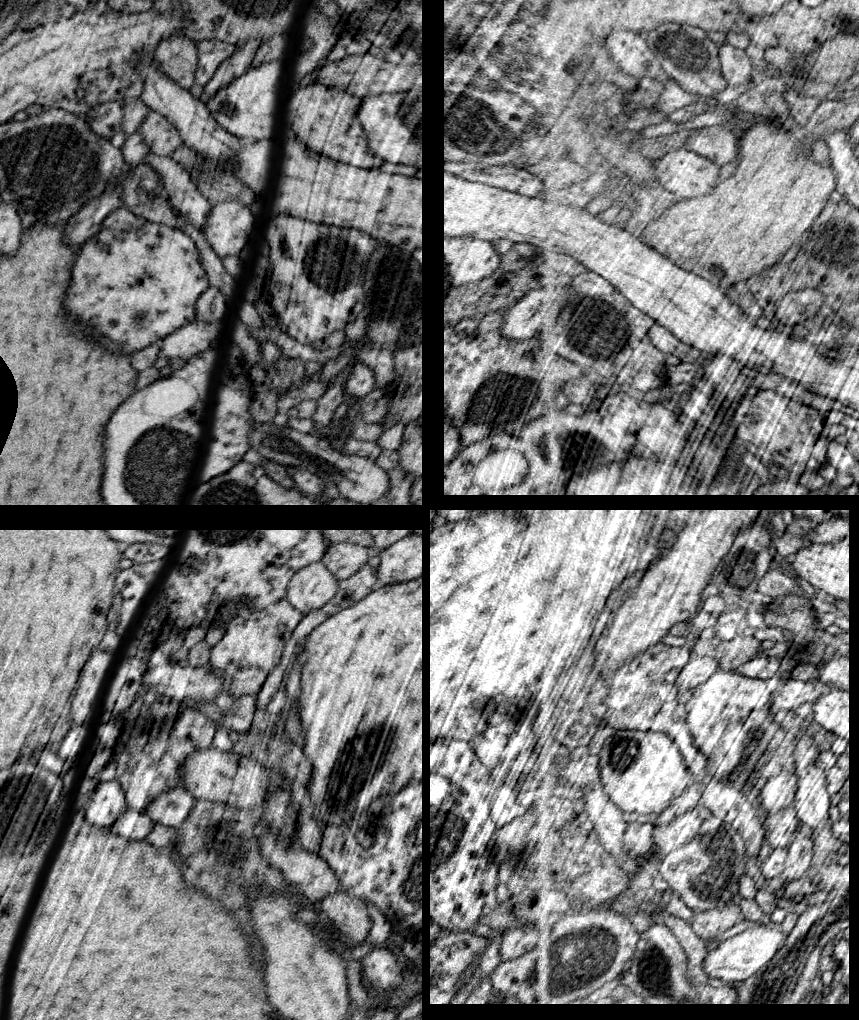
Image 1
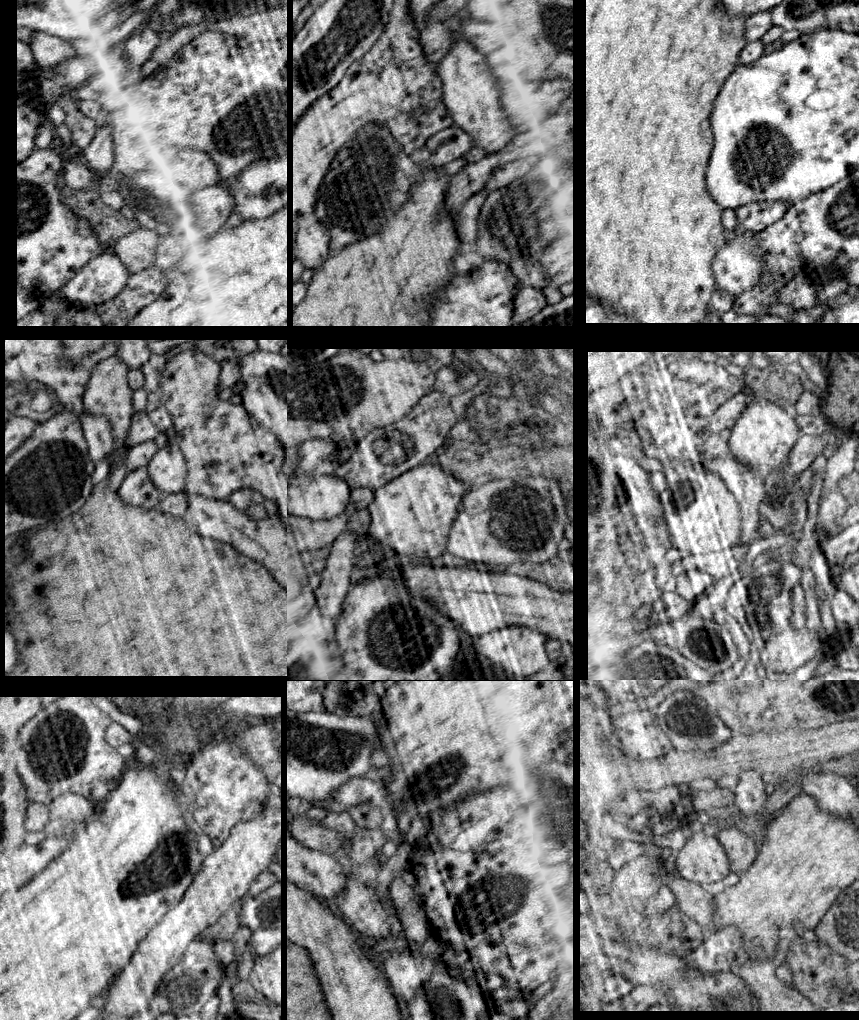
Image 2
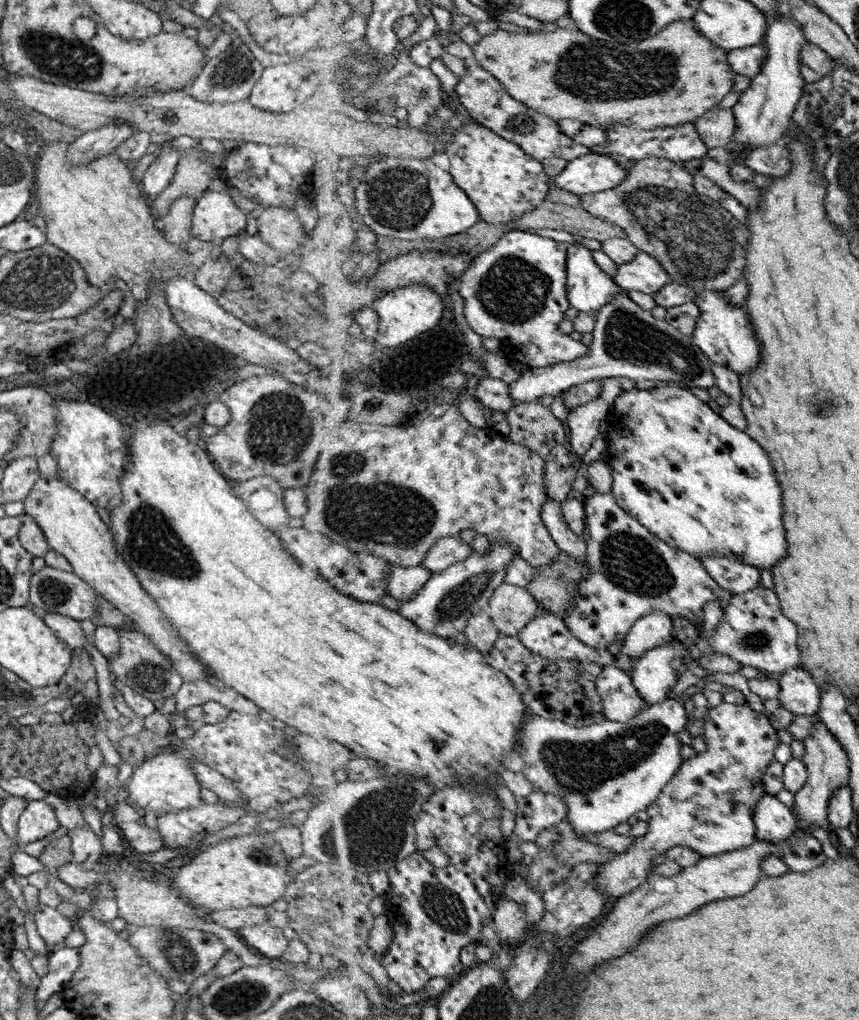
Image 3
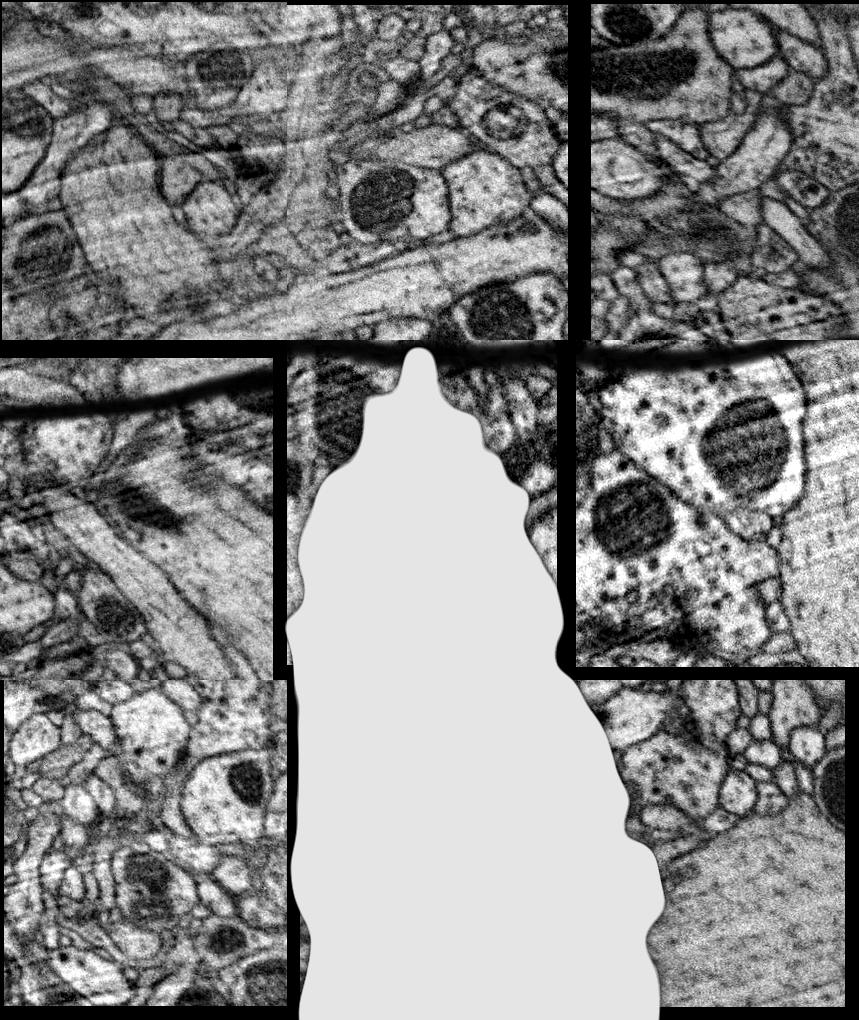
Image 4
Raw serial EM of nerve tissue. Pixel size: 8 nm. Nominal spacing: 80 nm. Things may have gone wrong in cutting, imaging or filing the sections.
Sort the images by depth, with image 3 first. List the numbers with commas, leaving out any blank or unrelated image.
3, 2, 4, 1

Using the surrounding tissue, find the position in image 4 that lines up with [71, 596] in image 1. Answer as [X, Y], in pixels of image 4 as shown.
[826, 586]

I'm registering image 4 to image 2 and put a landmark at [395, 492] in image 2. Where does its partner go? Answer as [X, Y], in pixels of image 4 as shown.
[506, 167]

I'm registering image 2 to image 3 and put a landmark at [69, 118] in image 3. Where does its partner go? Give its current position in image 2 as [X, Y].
[845, 750]

